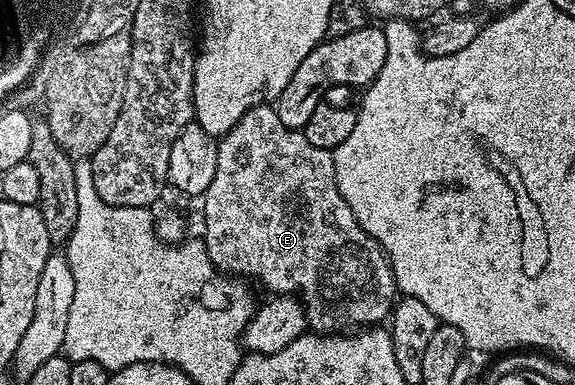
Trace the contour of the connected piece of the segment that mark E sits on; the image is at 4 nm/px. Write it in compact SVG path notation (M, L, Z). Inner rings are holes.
M262 105L250 108L231 130L220 136L217 155L218 167L215 169L210 187L203 194L203 201L205 201L203 242L218 271L240 277L245 281L252 281L254 284L262 283L273 295L298 296L305 308L308 326L317 333L341 333L346 329L364 329L384 324L390 318L395 302L393 270L389 268L389 260L385 258L384 251L355 221L355 213L351 213L347 201L343 201L335 181L335 165L330 148L311 145L311 141L307 141L307 137L300 130L283 125L283 121L279 121L277 112L272 106Z

